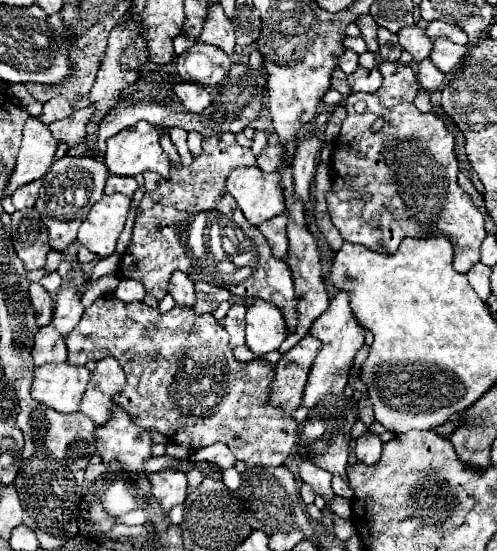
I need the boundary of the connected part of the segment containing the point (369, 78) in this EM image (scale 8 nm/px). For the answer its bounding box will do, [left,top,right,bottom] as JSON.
[348,68,382,92]

